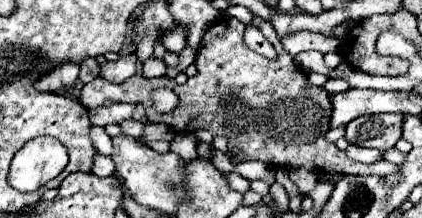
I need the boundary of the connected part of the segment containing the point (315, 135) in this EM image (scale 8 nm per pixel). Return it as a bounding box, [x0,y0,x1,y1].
[79,16,397,176]

